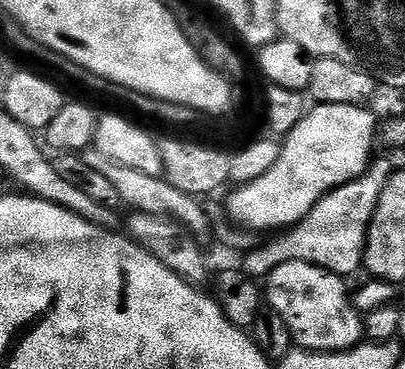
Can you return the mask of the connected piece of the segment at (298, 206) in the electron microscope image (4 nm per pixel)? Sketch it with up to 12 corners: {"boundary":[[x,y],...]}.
{"boundary":[[314,105],[279,161],[227,200],[256,232],[292,228],[373,161],[364,105]]}

